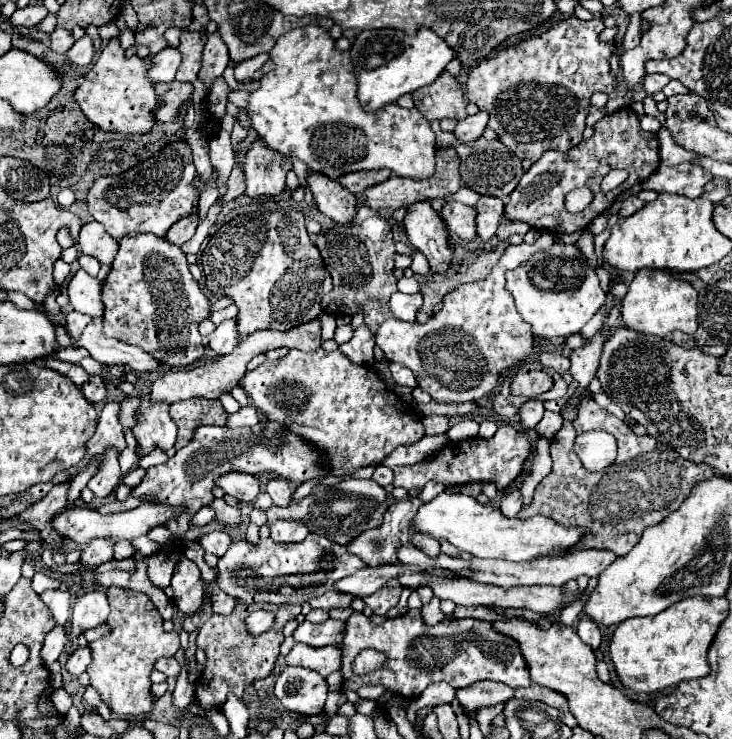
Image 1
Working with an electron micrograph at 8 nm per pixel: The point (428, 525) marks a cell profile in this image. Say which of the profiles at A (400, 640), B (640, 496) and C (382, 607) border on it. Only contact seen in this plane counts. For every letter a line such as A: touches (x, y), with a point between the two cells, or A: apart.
A: apart
B: touches (553, 520)
C: apart

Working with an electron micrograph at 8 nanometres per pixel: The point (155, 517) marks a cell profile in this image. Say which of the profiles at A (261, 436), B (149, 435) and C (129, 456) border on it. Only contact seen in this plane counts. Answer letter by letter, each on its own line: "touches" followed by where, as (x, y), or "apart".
A: touches (170, 507)
B: apart
C: apart

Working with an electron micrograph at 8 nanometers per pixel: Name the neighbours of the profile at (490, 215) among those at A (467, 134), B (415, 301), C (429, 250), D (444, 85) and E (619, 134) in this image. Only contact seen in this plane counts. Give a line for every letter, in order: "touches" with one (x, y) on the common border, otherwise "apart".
A: apart
B: apart
C: apart
D: apart
E: touches (502, 209)

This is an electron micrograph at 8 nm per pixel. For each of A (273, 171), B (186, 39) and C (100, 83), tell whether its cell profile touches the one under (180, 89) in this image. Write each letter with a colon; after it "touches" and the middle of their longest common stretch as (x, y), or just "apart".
A: apart
B: touches (182, 81)
C: touches (157, 103)

